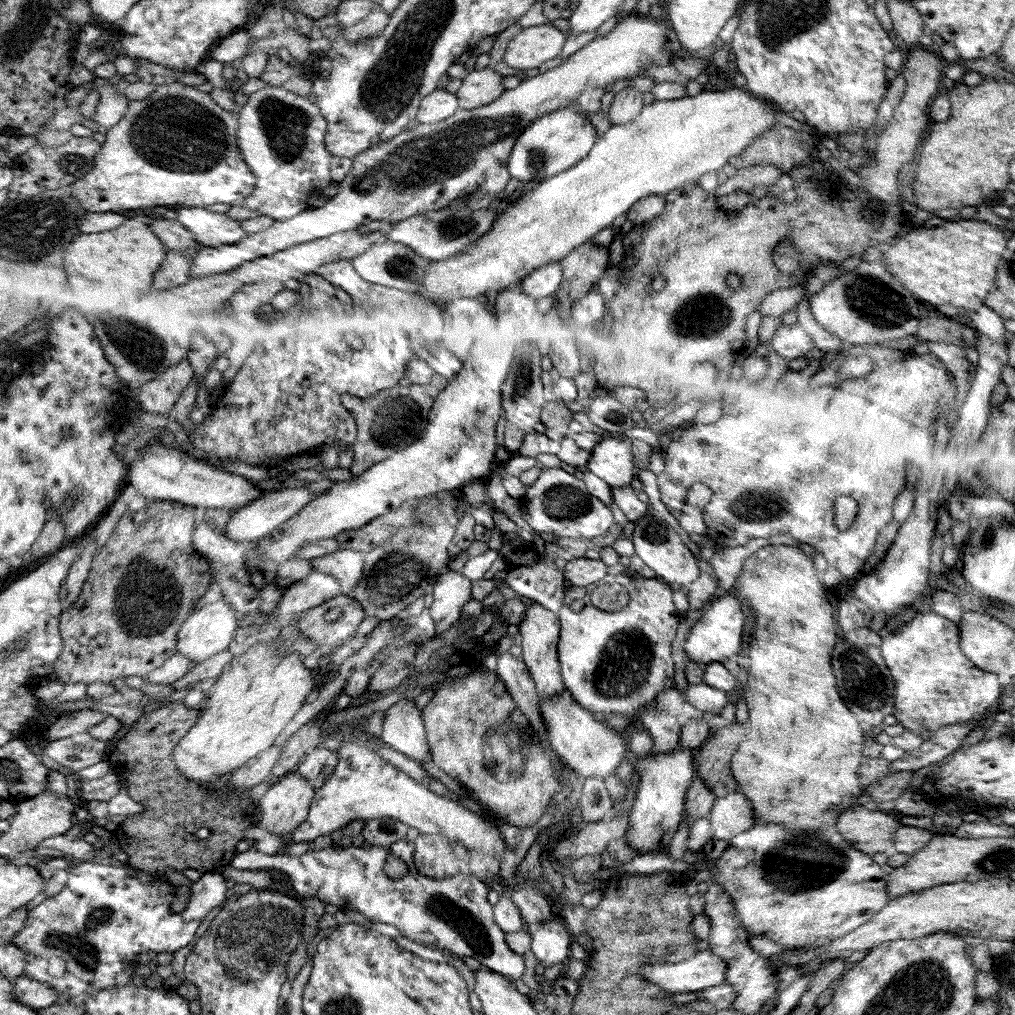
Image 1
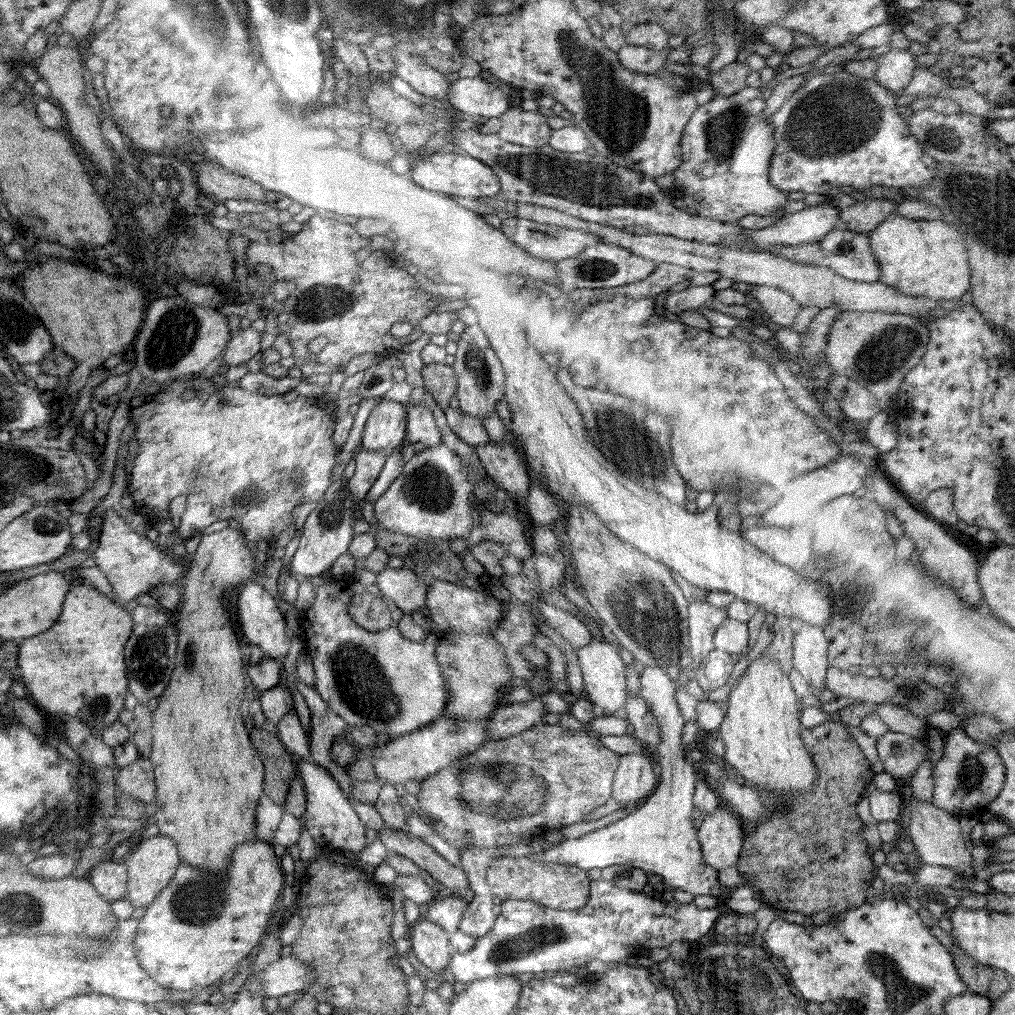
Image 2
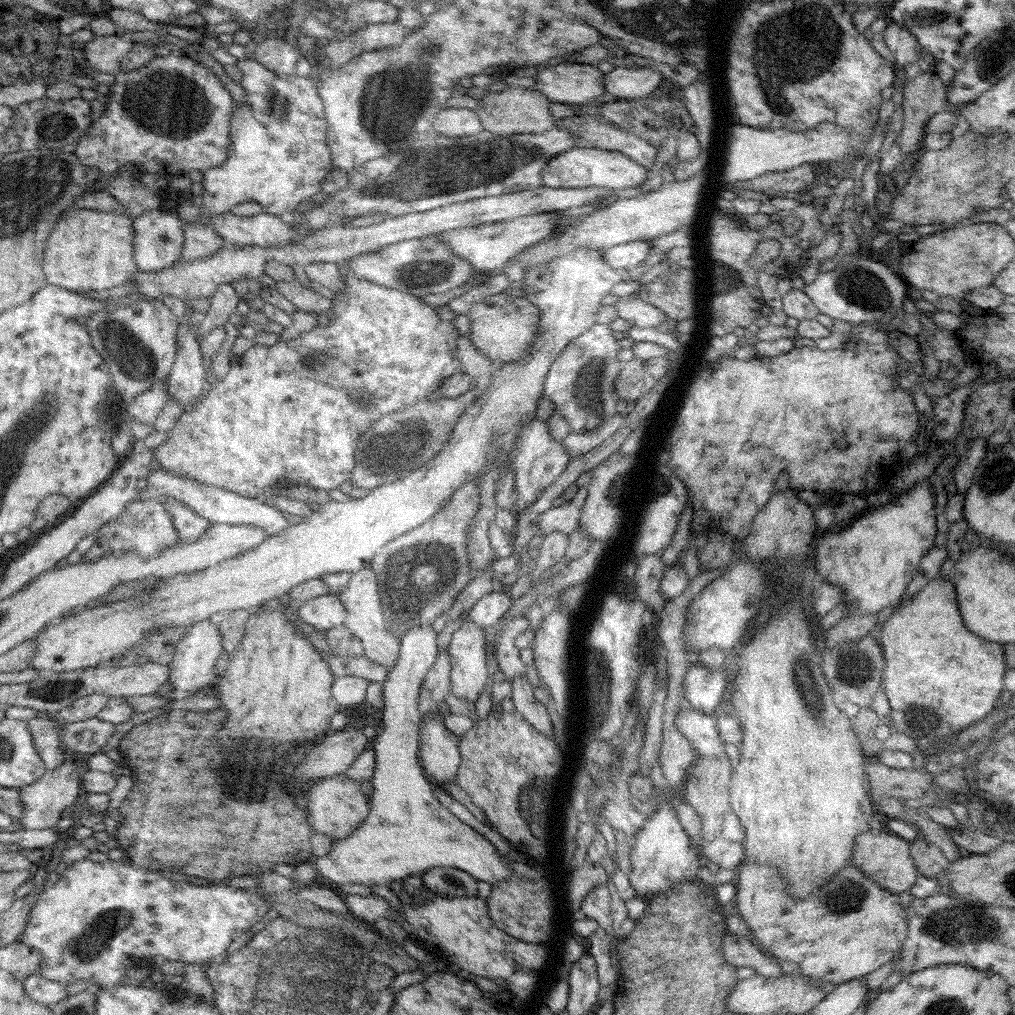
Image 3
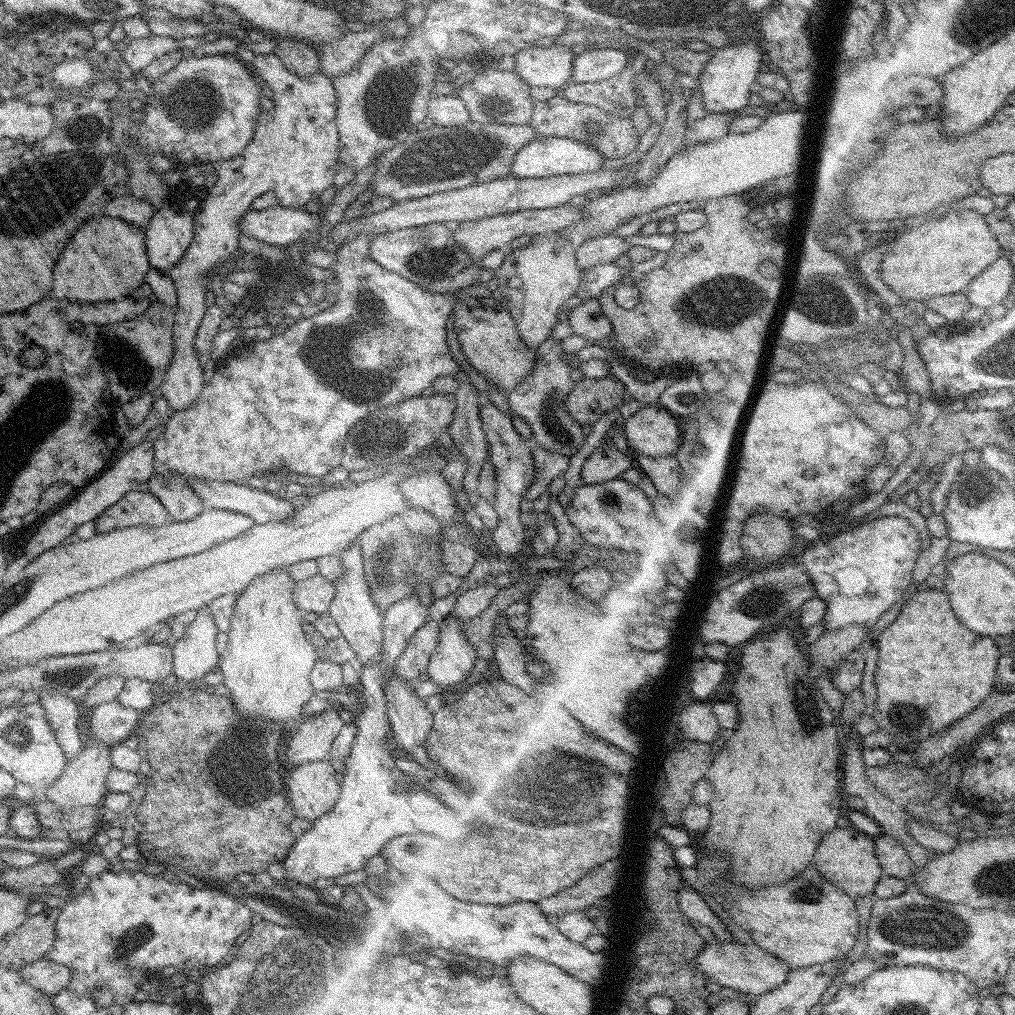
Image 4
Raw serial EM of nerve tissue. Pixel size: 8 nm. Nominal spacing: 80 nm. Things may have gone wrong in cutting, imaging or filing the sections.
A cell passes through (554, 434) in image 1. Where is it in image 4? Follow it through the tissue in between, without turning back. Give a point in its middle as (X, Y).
(590, 399)

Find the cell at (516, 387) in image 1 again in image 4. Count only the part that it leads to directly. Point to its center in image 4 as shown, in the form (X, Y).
(538, 400)

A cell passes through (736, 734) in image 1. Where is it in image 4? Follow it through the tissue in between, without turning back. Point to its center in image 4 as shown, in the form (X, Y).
(684, 761)

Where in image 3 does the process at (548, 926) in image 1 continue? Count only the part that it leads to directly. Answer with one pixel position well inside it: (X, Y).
(582, 983)

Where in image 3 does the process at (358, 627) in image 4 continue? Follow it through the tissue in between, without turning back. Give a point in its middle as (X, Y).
(364, 619)

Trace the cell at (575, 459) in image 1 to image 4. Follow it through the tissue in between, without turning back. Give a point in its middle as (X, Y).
(605, 462)

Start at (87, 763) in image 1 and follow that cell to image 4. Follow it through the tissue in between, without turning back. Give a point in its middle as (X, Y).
(111, 723)

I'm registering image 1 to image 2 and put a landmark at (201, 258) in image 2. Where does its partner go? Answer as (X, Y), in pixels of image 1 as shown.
(822, 230)

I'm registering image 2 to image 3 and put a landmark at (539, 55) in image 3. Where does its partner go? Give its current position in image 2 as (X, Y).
(508, 74)

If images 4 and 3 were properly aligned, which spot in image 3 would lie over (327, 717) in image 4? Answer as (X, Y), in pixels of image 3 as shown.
(350, 732)

